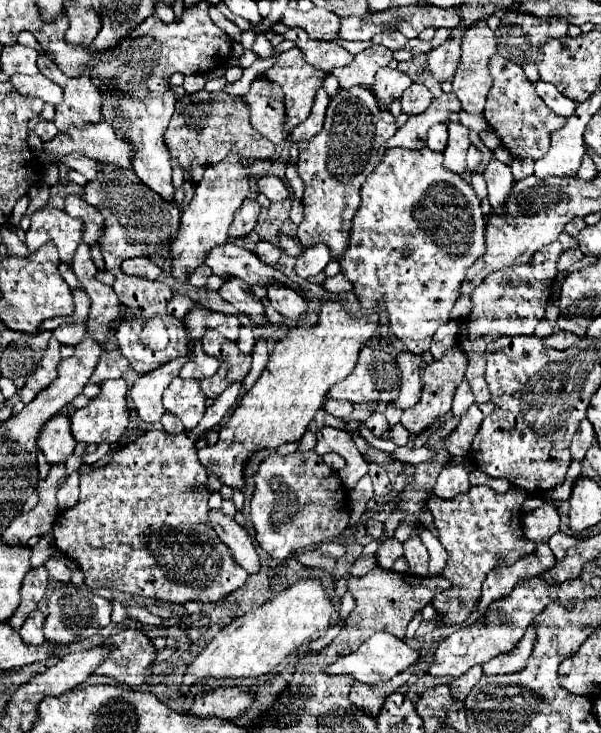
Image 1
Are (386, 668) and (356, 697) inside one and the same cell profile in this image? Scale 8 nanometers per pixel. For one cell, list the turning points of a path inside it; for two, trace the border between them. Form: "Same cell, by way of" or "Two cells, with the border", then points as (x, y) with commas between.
Two cells, with the border (356, 682), (361, 682), (369, 685), (387, 682), (390, 681), (395, 675), (403, 674), (404, 672), (407, 672), (407, 669), (413, 667)

